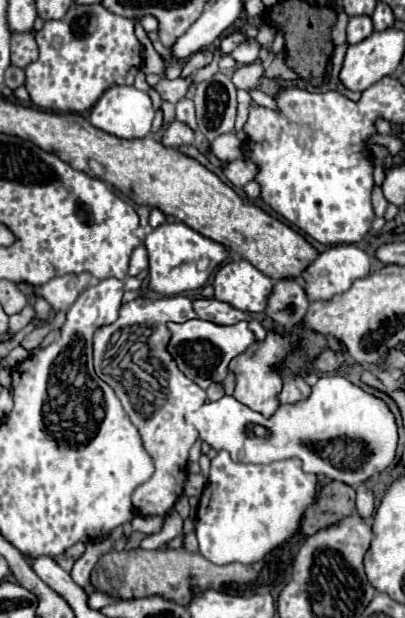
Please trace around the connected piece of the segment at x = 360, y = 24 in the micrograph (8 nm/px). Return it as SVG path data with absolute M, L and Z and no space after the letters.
M356 16L348 22L348 44L358 44L374 32L370 16Z

